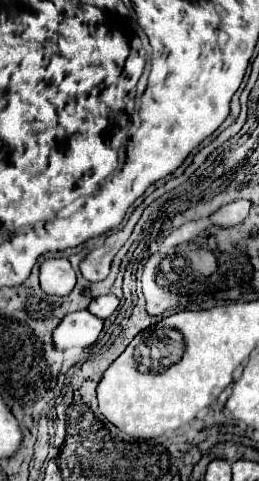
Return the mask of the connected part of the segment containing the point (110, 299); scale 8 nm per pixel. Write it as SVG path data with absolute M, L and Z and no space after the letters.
M102 295L98 299L94 299L90 305L88 305L88 311L100 319L108 319L116 307L118 307L118 297L116 295Z

